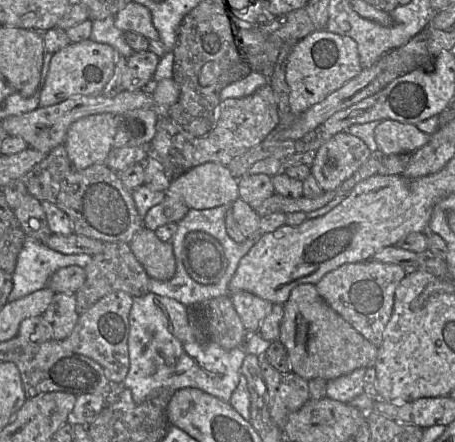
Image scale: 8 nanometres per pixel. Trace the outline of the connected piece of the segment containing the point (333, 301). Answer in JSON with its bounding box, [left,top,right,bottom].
[315,260,408,348]

